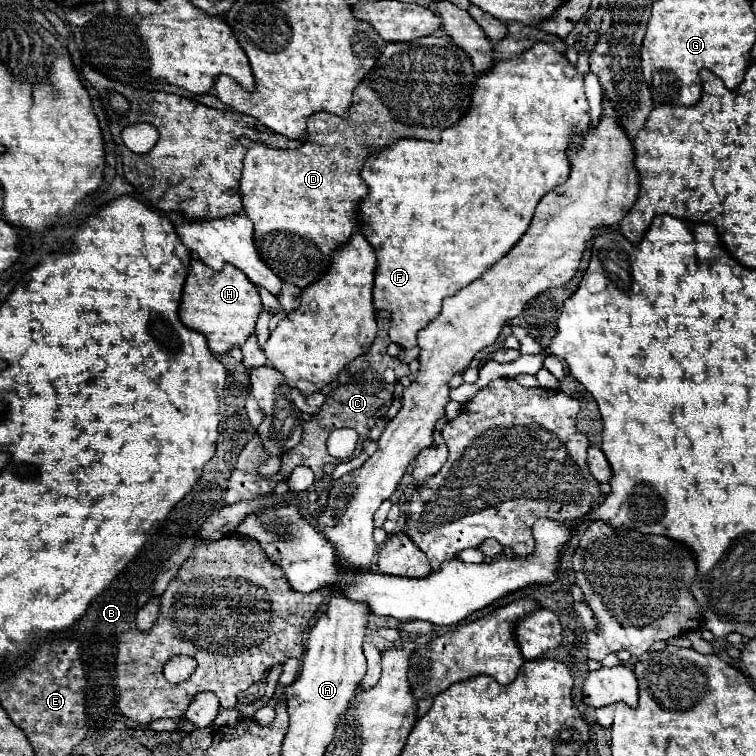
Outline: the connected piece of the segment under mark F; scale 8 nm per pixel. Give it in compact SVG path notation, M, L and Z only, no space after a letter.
M539 42L513 60L497 62L491 68L491 72L481 74L477 78L475 92L473 92L473 108L469 108L469 116L465 116L465 120L461 120L461 124L457 124L457 128L449 128L449 130L441 132L441 142L433 144L433 142L425 142L425 140L423 142L421 140L399 140L393 146L381 148L373 156L367 158L365 166L361 168L361 178L369 186L369 194L359 202L357 218L365 232L367 242L373 246L375 256L377 256L373 304L377 310L391 312L391 328L389 328L391 342L399 344L401 348L413 348L417 344L417 332L429 322L429 318L437 316L437 312L441 310L443 298L459 292L469 282L477 280L493 262L503 258L519 242L519 238L529 228L529 222L533 218L535 206L541 200L541 196L567 180L569 170L571 170L569 160L567 160L567 150L587 134L587 128L589 128L589 104L587 104L587 98L583 92L583 76L553 46Z

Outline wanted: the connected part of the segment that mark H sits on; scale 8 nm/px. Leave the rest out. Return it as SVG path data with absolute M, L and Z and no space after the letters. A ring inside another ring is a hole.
M193 260L193 270L189 272L189 284L183 286L183 298L179 306L179 318L191 330L205 334L209 350L219 356L231 348L241 348L255 330L255 322L263 310L259 288L249 282L249 278L237 268L225 264L223 272L213 272L205 268L201 260Z

